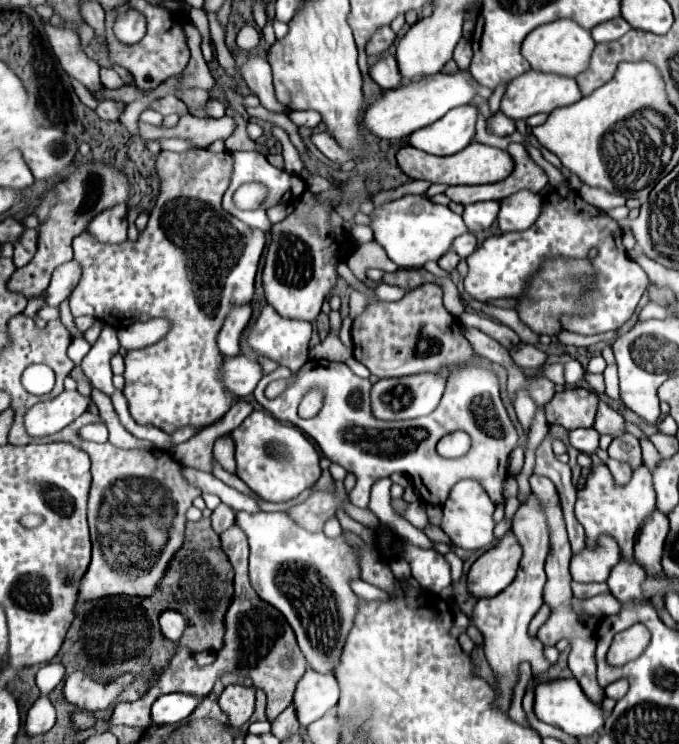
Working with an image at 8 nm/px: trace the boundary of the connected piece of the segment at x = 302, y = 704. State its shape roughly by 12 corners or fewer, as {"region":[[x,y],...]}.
{"region":[[306,670],[294,692],[300,726],[338,704],[332,674]]}

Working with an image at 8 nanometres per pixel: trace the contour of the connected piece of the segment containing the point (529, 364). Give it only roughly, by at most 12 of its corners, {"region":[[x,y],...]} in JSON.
{"region":[[522,344],[510,356],[522,368],[538,368],[546,360],[540,348]]}

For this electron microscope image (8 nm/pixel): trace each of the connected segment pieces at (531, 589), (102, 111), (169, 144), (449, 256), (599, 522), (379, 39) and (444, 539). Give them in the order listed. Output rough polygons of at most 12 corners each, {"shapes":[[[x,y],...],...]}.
{"shapes":[[[530,496],[514,514],[522,546],[514,582],[476,602],[508,710],[518,664],[535,677],[551,664],[528,624],[544,604],[546,518]],[[102,102],[96,108],[98,118],[116,120],[114,102]],[[162,138],[162,150],[184,152],[192,148],[180,138]],[[454,250],[442,256],[438,266],[446,272],[456,270],[460,256]],[[604,464],[578,490],[586,540],[610,532],[632,556],[636,530],[654,510],[646,466],[618,486]],[[390,26],[368,40],[368,54],[382,54],[396,40]],[[430,523],[423,532],[430,540],[449,544],[451,541],[439,526]]]}

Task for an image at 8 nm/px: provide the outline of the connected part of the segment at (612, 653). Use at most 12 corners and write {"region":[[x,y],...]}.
{"region":[[644,624],[614,636],[610,666],[638,658],[650,642]]}

